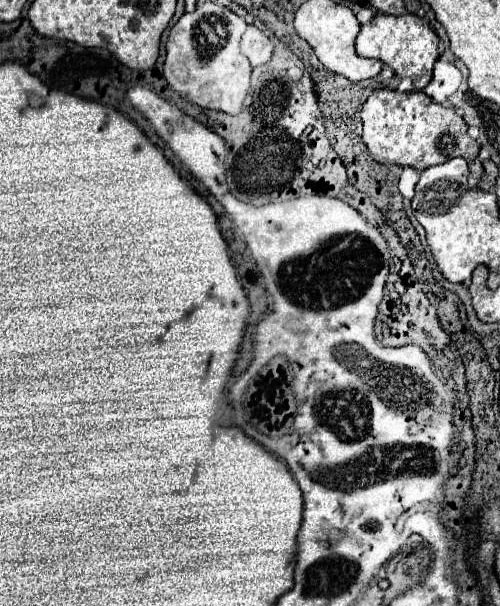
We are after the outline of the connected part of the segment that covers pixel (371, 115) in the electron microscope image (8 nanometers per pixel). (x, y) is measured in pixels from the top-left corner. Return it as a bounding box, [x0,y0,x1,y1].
[362,88,482,188]

